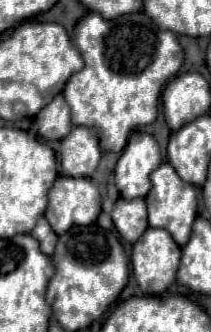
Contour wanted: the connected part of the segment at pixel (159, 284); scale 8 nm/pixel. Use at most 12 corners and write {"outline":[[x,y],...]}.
{"outline":[[147,228],[133,244],[133,276],[145,294],[175,282],[181,248]]}

